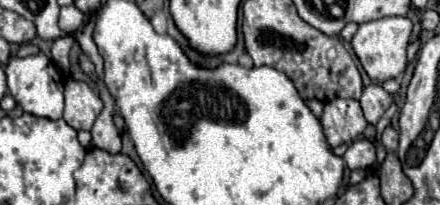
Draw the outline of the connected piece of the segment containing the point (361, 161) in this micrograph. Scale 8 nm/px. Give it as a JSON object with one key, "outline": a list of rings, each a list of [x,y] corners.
{"outline":[[[359,138],[355,140],[349,150],[343,156],[345,164],[349,170],[359,170],[359,168],[371,168],[371,164],[375,162],[375,146],[373,142]]]}

